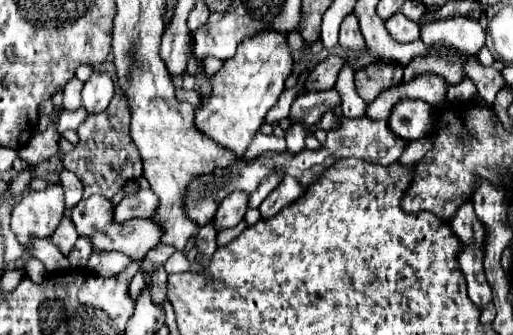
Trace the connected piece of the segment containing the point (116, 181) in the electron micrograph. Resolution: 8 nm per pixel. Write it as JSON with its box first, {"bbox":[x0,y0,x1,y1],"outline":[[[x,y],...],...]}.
{"bbox":[64,90,142,198],"outline":[[[122,90],[114,94],[110,106],[104,112],[88,116],[88,120],[78,128],[78,136],[80,142],[76,144],[76,148],[64,154],[64,168],[74,172],[82,180],[84,198],[90,198],[92,194],[110,198],[124,182],[142,174],[138,148],[134,148],[134,142],[130,140],[130,106]]]}

